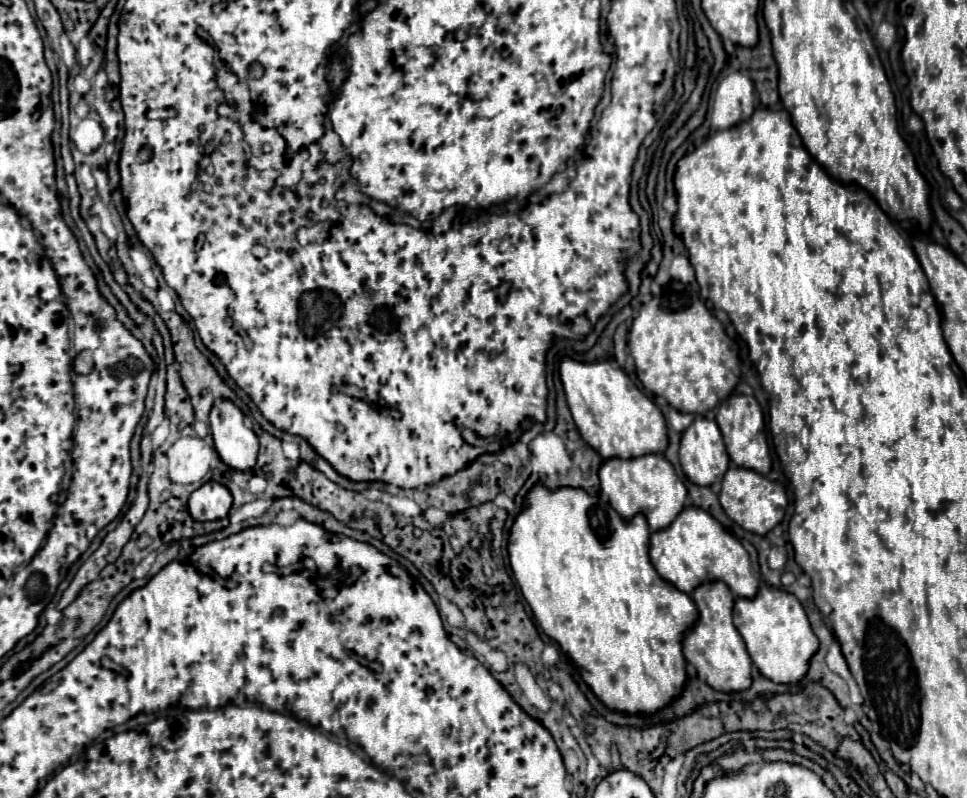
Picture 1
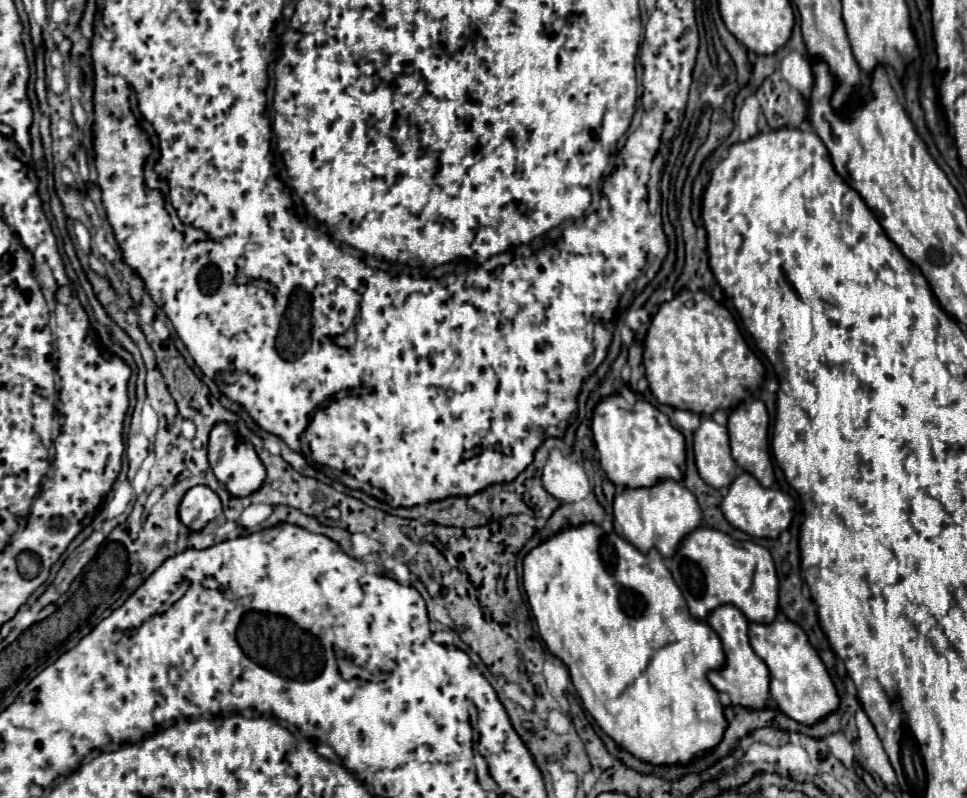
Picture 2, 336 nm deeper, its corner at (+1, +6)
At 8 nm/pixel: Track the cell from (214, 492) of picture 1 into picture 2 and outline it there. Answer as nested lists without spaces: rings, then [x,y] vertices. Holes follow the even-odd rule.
[[[205,485],[191,487],[179,507],[179,519],[191,531],[201,531],[209,521],[223,513],[219,497]]]

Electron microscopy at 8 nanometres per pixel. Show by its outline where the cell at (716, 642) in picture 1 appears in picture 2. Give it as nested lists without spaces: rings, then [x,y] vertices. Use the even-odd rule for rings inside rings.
[[[723,605],[717,607],[707,621],[715,633],[719,635],[721,643],[723,643],[723,651],[727,655],[727,663],[723,669],[711,671],[709,673],[709,681],[713,683],[713,687],[721,693],[727,693],[731,697],[733,705],[741,705],[741,707],[751,707],[751,709],[763,709],[769,703],[769,669],[767,665],[755,655],[755,651],[749,645],[749,621],[745,619],[745,615],[733,607],[733,605]]]

